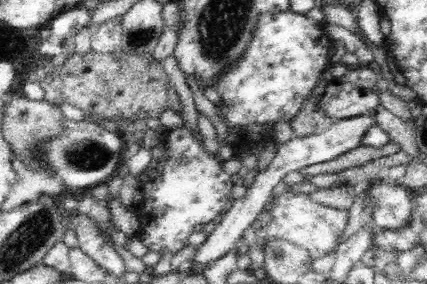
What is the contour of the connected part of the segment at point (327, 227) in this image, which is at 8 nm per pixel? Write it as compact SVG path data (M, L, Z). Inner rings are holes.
M290 188L280 191L279 195L270 211L272 222L264 224L264 228L255 230L256 236L258 236L256 246L264 248L264 244L270 238L277 236L277 238L288 240L288 242L306 250L312 260L322 258L324 254L330 254L332 250L336 252L338 238L346 228L349 212L332 208L332 206L316 204L316 202L312 202L312 198L308 194L294 194L294 192L290 192Z

